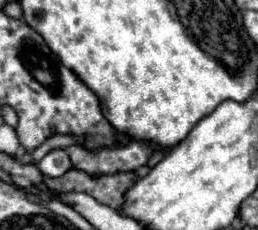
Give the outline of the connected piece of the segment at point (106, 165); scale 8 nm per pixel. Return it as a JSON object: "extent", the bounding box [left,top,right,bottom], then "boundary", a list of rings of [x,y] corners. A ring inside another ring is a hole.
{"extent":[69,142,151,178],"boundary":[[[129,142],[123,148],[101,148],[97,152],[87,152],[83,146],[73,144],[69,150],[73,168],[97,178],[103,174],[131,172],[147,164],[151,148],[147,142]]]}

